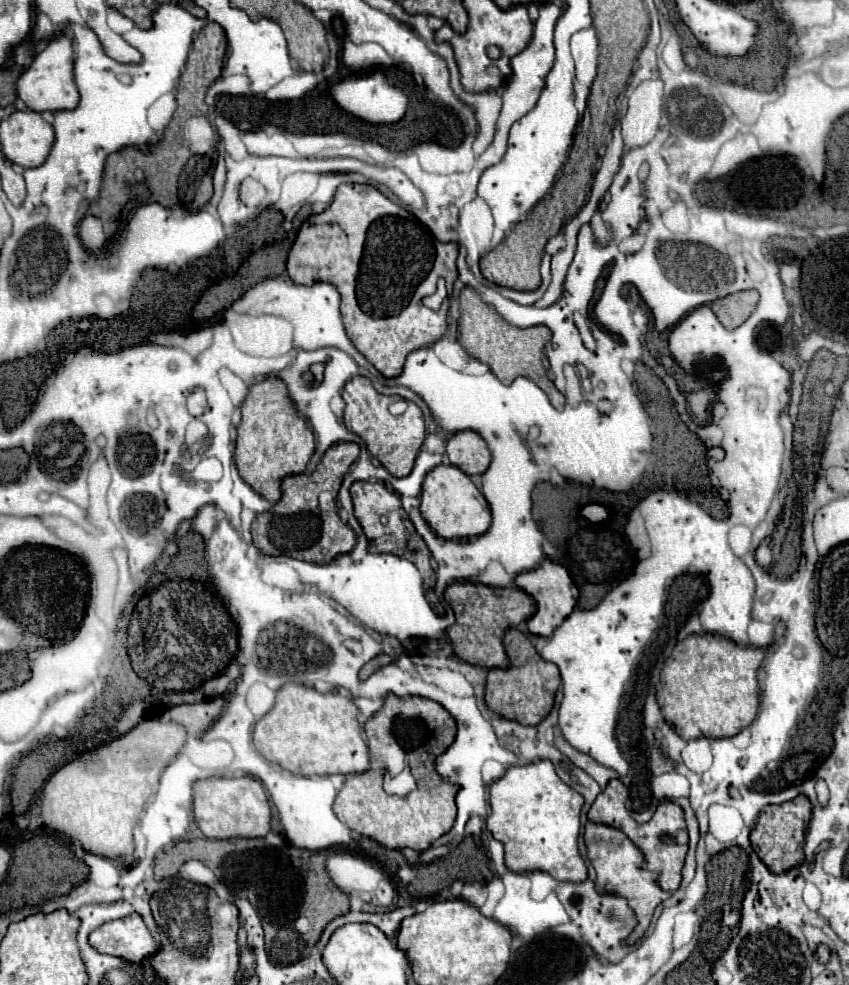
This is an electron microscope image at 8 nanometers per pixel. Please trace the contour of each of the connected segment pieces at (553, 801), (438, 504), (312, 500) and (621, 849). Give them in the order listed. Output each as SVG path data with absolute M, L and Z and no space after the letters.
M551 760L511 766L491 784L491 816L487 828L505 846L505 866L511 872L547 872L557 882L587 880L587 866L579 856L577 838L583 796L571 790L555 772Z
M439 464L425 478L421 492L421 514L429 528L445 540L481 536L491 526L489 502L485 500L481 490L471 482L469 476L465 476L457 466L451 464Z
M335 444L329 452L323 454L317 470L313 474L297 474L287 476L281 484L281 500L273 504L267 512L259 514L251 526L255 546L273 556L293 556L299 560L309 562L329 562L341 552L349 552L355 546L353 530L341 522L337 512L323 512L317 504L317 496L321 490L329 490L337 494L343 476L347 474L349 466L359 456L359 446L349 444Z
M587 822L585 824L585 844L589 850L589 860L597 870L597 886L601 890L607 892L617 892L619 896L625 896L629 900L629 906L635 910L639 924L635 926L629 942L635 942L637 938L641 938L645 934L645 930L649 928L649 922L653 918L655 908L667 900L671 894L665 892L659 884L657 884L657 874L645 870L645 858L641 854L641 850L617 828L611 826L603 826L603 824L593 824Z

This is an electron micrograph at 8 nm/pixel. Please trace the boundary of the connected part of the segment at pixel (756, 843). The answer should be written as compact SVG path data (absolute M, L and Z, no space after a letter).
M797 796L777 806L765 806L759 812L757 822L751 830L751 844L757 856L765 862L765 866L771 872L777 872L777 874L787 872L797 864L801 864L801 860L805 860L803 842L805 842L805 830L807 830L809 818L811 818L811 802L807 800L807 796Z

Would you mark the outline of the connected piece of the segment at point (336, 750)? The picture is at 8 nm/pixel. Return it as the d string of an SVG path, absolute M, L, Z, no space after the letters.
M285 684L277 694L275 706L257 722L253 742L269 762L303 776L365 772L369 768L369 752L357 714L353 698L343 692L321 694L303 684Z

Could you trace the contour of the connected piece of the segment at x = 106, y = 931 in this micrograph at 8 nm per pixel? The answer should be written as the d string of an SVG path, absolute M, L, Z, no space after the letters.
M139 914L103 924L101 928L91 932L89 944L101 954L119 956L129 962L141 962L159 948Z

